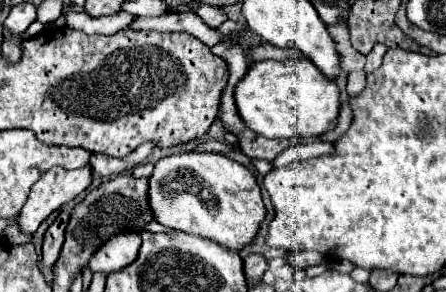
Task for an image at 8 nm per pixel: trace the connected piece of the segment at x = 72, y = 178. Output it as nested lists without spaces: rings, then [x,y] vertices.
[[[92,167],[48,169],[32,187],[26,205],[22,207],[18,221],[24,233],[34,233],[38,225],[58,207],[72,201],[92,183]]]

